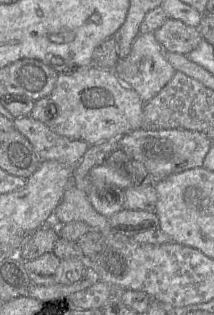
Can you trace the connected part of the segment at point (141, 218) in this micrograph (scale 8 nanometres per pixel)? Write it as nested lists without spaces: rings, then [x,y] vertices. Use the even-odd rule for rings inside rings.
[[[122,209],[108,218],[113,234],[132,238],[144,229],[158,228],[158,217],[154,211]]]

